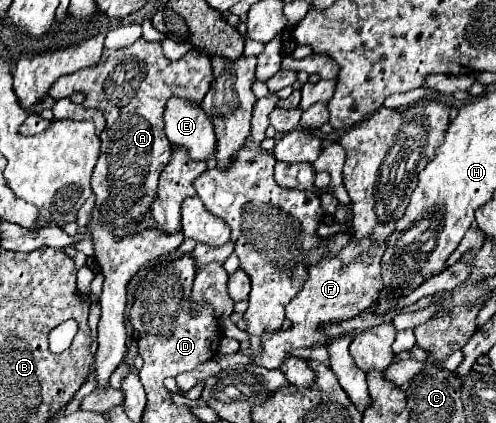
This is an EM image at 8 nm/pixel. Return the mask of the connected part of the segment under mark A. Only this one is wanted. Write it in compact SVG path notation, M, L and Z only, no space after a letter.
M140 38L138 42L134 42L128 48L122 50L104 50L102 52L102 62L94 68L94 70L78 70L78 74L70 74L66 78L60 78L60 82L54 82L54 90L50 92L52 98L64 98L70 96L76 90L86 94L86 100L82 102L82 106L86 108L96 108L102 110L106 116L106 128L100 134L100 158L98 164L94 168L92 174L92 190L96 194L96 204L90 216L90 222L86 226L86 234L92 238L94 244L94 258L100 264L106 280L104 280L104 288L102 288L102 296L100 296L100 306L102 306L102 316L98 322L98 352L94 356L94 364L92 364L92 374L96 376L96 388L108 388L108 380L110 374L116 370L116 366L122 362L124 354L126 354L126 296L128 296L128 284L130 280L142 270L146 268L152 260L160 258L162 254L170 254L172 250L176 250L182 244L182 234L172 234L166 236L154 228L146 228L146 230L134 230L122 238L114 236L114 228L138 228L140 222L144 222L150 214L150 206L156 200L156 192L158 192L158 176L164 170L164 166L168 164L170 156L172 156L172 146L170 142L166 142L164 136L164 106L170 98L180 98L180 100L188 100L192 104L200 104L202 98L206 96L210 82L212 82L212 66L210 66L210 58L204 52L196 52L190 50L184 58L172 62L162 54L160 42L148 42L144 38Z

